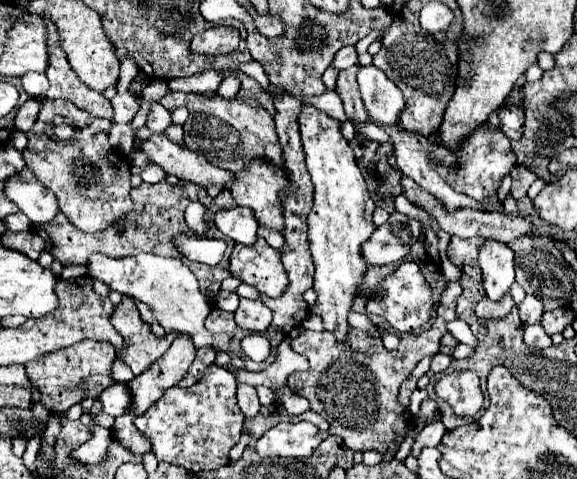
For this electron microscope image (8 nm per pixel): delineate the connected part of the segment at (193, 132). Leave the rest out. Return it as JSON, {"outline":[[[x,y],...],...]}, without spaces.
{"outline":[[[168,92],[160,100],[160,104],[166,106],[168,110],[174,110],[178,106],[188,106],[190,118],[184,124],[184,130],[186,130],[184,142],[186,144],[198,142],[198,148],[190,148],[190,150],[204,154],[206,160],[212,162],[214,166],[220,166],[232,172],[246,172],[254,160],[266,160],[286,172],[282,144],[278,142],[274,120],[256,100],[242,100],[240,96],[232,100],[214,96],[208,100],[198,94]]]}

